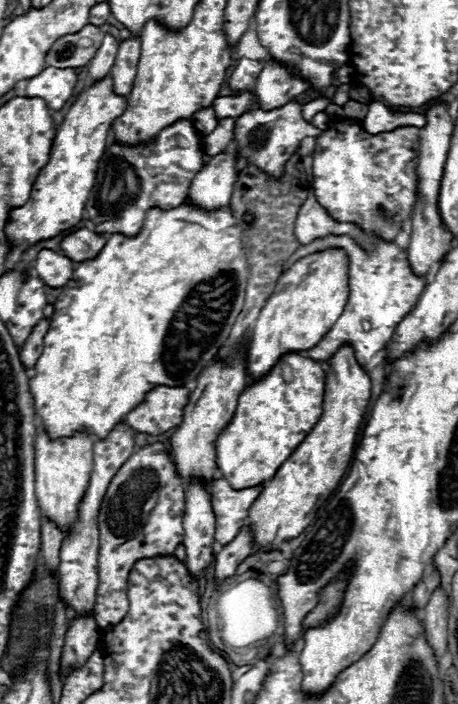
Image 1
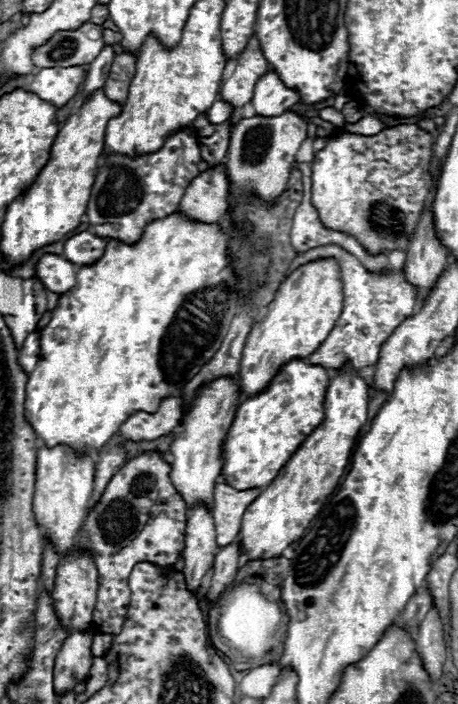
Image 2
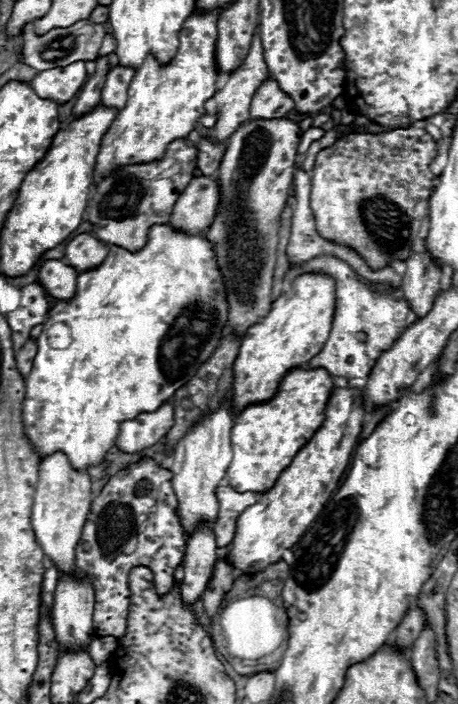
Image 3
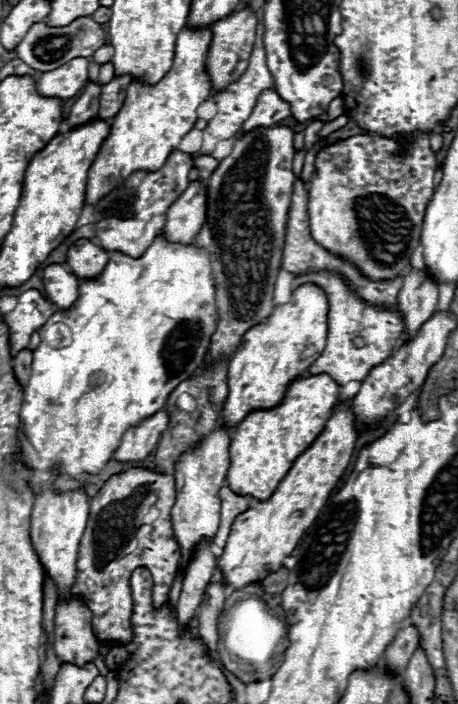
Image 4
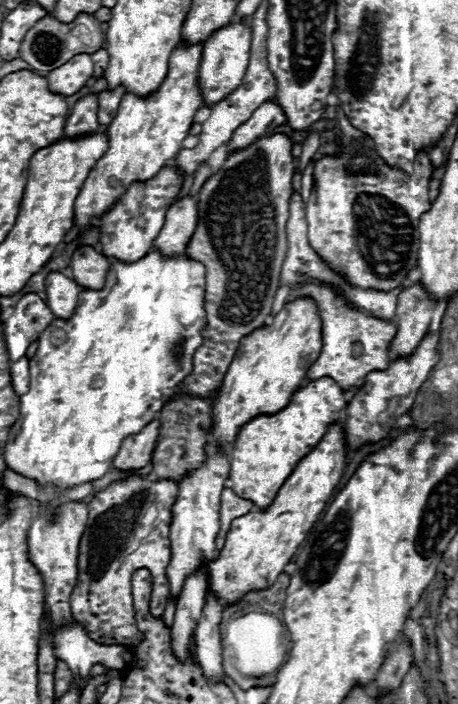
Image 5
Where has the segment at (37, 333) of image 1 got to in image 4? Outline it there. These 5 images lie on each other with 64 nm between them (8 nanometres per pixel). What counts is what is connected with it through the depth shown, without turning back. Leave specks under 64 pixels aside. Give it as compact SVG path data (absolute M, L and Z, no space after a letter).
M26 348L14 356L14 372L22 386L26 386L30 380L30 366L32 366L32 350L30 348Z

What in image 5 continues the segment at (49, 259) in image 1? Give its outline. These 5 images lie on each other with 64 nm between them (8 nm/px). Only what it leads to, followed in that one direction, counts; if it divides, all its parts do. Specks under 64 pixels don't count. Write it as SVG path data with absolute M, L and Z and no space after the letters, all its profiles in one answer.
M48 272L46 276L46 294L48 294L48 306L54 316L70 316L74 312L74 304L78 302L80 286L76 280L64 276L62 272Z

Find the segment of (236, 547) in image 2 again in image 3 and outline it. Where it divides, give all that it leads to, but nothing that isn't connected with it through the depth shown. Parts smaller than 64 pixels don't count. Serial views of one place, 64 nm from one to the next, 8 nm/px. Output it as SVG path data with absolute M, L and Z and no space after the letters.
M222 556L218 562L216 562L216 568L214 568L214 574L208 582L208 588L202 596L202 604L204 604L204 614L210 618L218 606L222 604L226 592L230 592L232 588L232 582L236 578L236 568L226 560L226 556Z

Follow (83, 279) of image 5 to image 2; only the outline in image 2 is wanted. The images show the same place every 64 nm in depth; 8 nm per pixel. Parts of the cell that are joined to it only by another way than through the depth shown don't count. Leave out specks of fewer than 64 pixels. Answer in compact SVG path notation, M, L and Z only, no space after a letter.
M80 232L74 234L64 242L64 256L72 264L94 264L106 250L106 240L100 236L94 236L90 232Z

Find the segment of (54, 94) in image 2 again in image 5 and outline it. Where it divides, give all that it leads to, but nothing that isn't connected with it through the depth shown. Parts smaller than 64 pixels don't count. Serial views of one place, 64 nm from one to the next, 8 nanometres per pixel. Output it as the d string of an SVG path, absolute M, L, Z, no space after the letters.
M78 54L62 68L56 68L46 74L48 80L48 90L54 94L62 96L72 96L76 94L82 86L86 86L86 80L92 76L92 58L90 54Z

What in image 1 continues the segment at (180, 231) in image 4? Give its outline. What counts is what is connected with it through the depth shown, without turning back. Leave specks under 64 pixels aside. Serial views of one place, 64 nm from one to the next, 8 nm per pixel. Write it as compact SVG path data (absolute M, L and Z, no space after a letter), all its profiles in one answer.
M224 150L216 154L194 176L188 200L194 200L194 204L202 204L202 208L222 208L222 204L230 204L238 174L236 150Z

